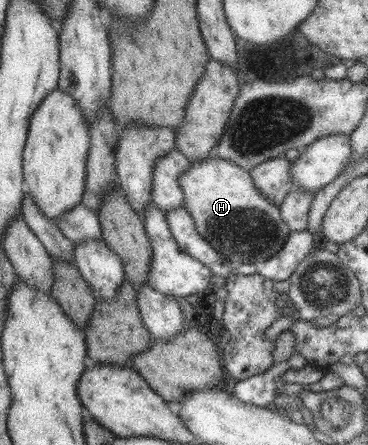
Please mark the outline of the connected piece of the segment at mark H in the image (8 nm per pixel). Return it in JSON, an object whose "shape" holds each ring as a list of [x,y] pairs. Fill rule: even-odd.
{"shape":[[[214,154],[200,162],[191,162],[190,168],[178,176],[178,185],[184,195],[184,208],[192,217],[198,235],[202,236],[214,250],[224,255],[226,260],[232,262],[233,265],[260,266],[262,262],[274,256],[282,248],[282,244],[286,242],[290,234],[291,230],[288,229],[288,225],[280,218],[279,205],[272,201],[268,202],[264,195],[258,193],[258,189],[254,188],[249,170],[233,162],[218,158]]]}

